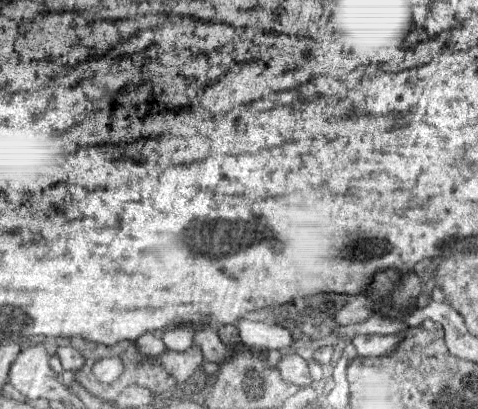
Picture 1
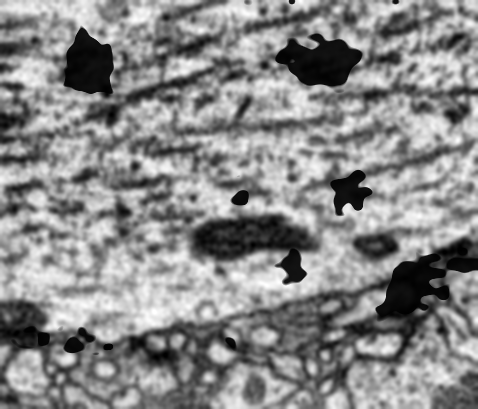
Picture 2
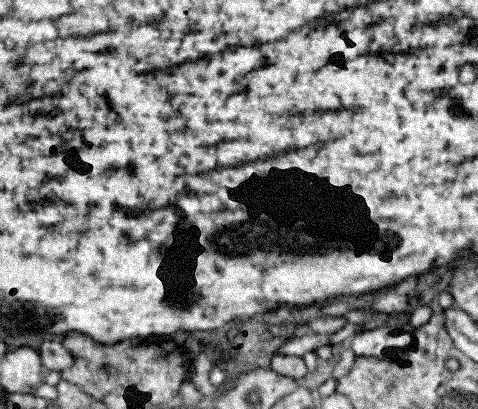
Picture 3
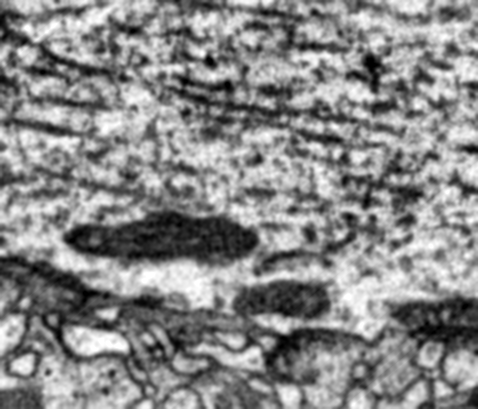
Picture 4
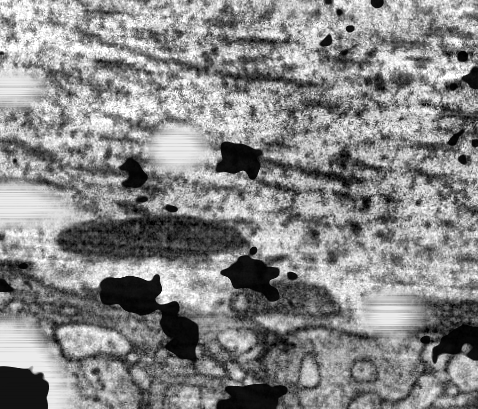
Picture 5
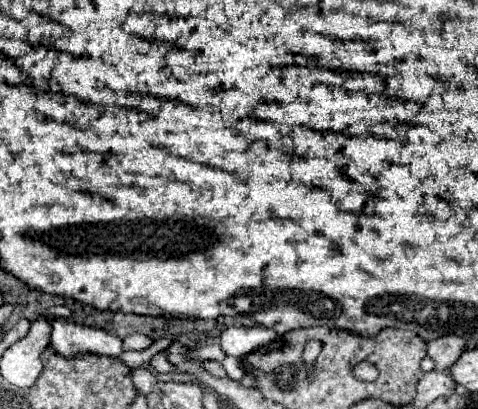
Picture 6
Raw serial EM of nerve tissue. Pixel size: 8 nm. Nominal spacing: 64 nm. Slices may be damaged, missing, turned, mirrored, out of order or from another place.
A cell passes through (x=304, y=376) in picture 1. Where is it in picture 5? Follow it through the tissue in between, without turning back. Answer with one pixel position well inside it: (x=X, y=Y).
(x=206, y=366)

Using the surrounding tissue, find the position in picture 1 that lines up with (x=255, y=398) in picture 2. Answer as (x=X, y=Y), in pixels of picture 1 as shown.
(x=255, y=398)

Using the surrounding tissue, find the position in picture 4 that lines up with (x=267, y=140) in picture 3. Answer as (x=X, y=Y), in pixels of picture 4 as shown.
(x=210, y=140)

